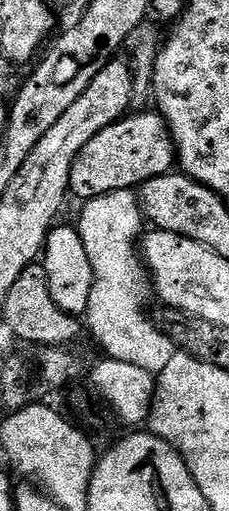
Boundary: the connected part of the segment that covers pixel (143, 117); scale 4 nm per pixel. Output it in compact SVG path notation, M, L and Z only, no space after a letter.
M158 111L139 112L136 116L127 114L115 124L105 126L73 160L73 170L69 174L70 195L86 202L113 194L117 190L138 189L149 178L164 176L177 164L175 144L171 141L171 129L163 121Z

